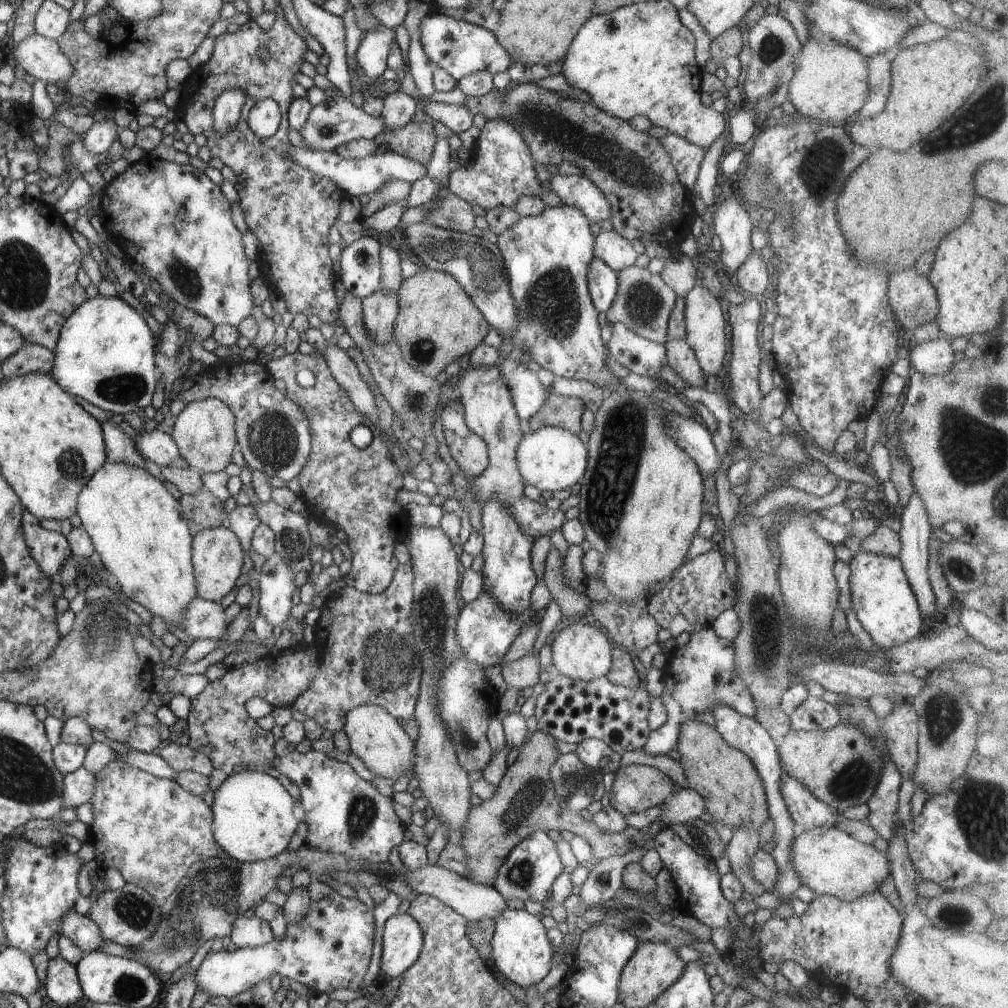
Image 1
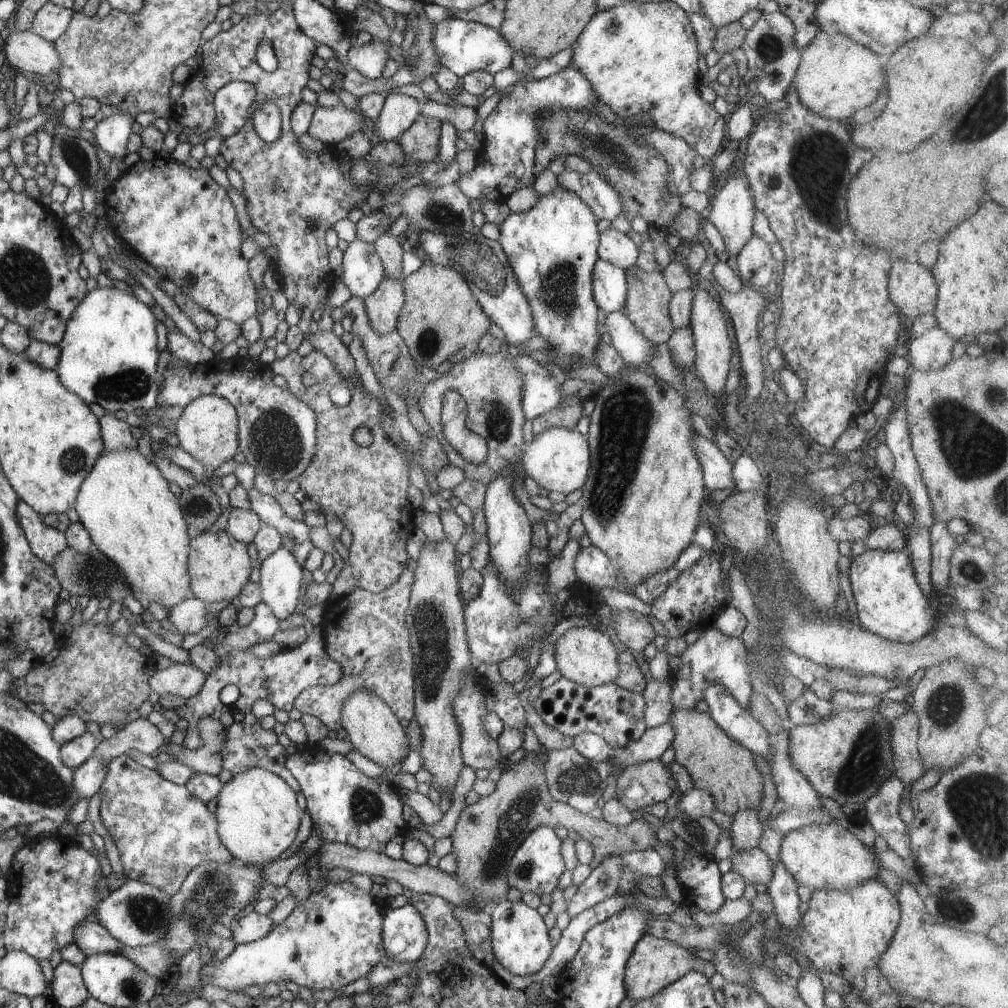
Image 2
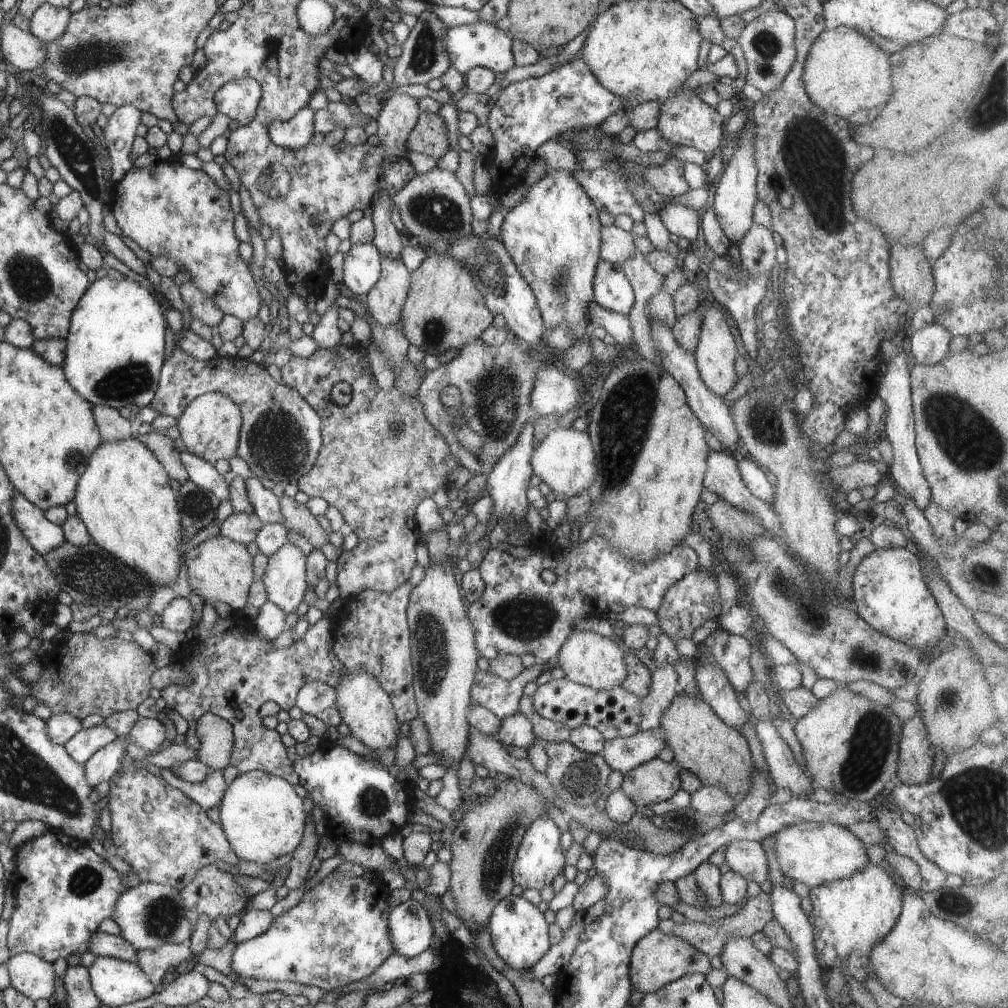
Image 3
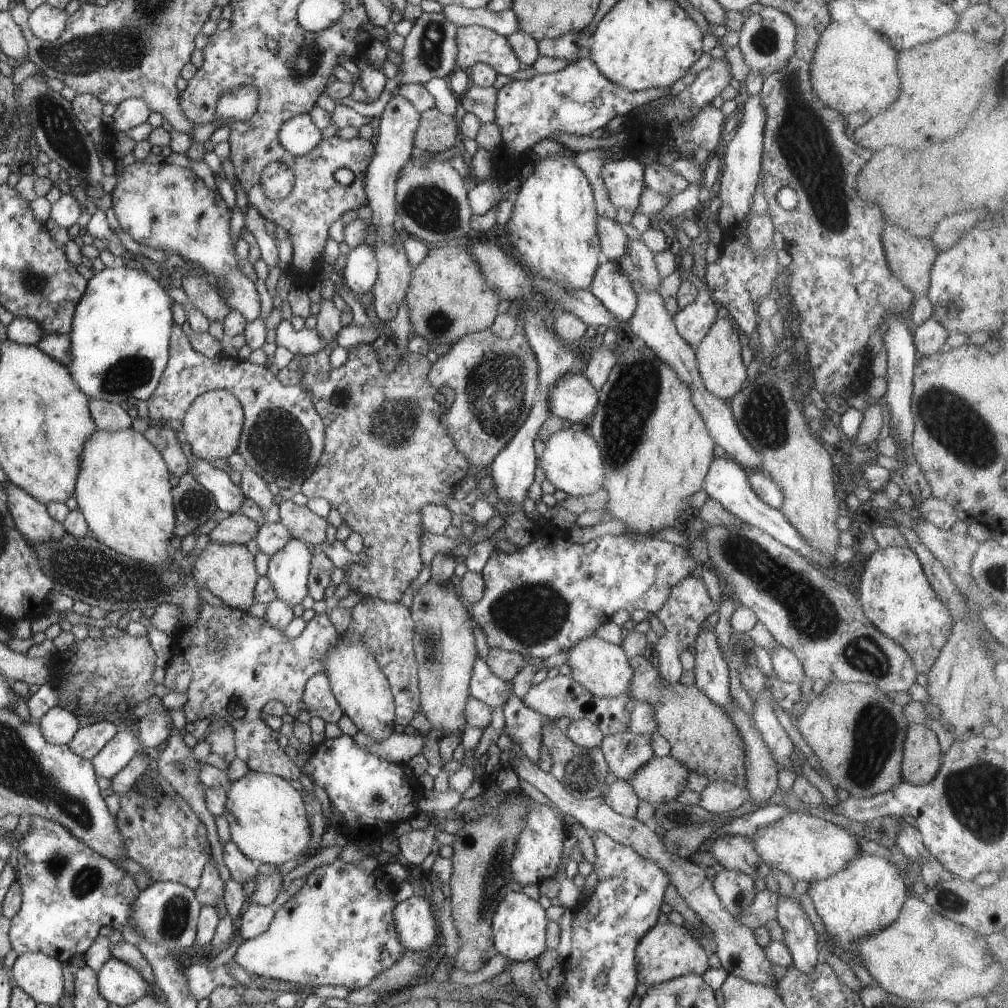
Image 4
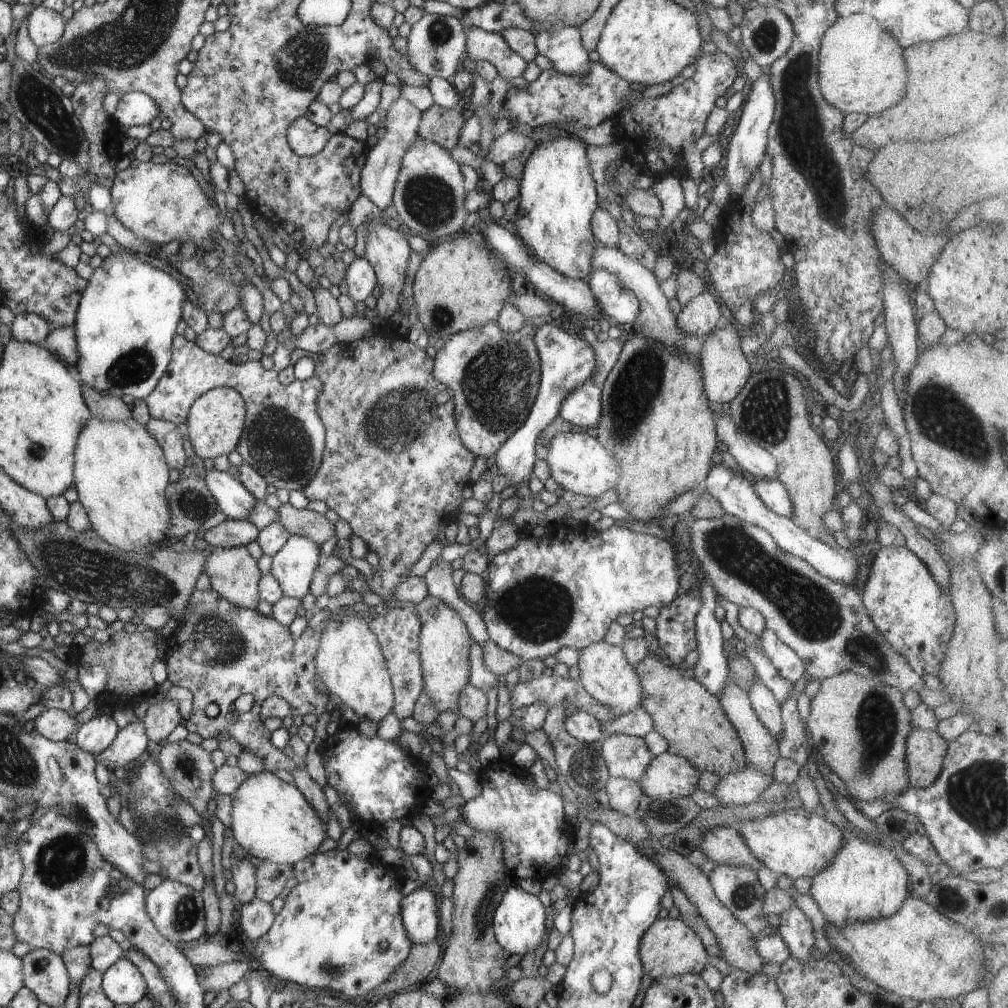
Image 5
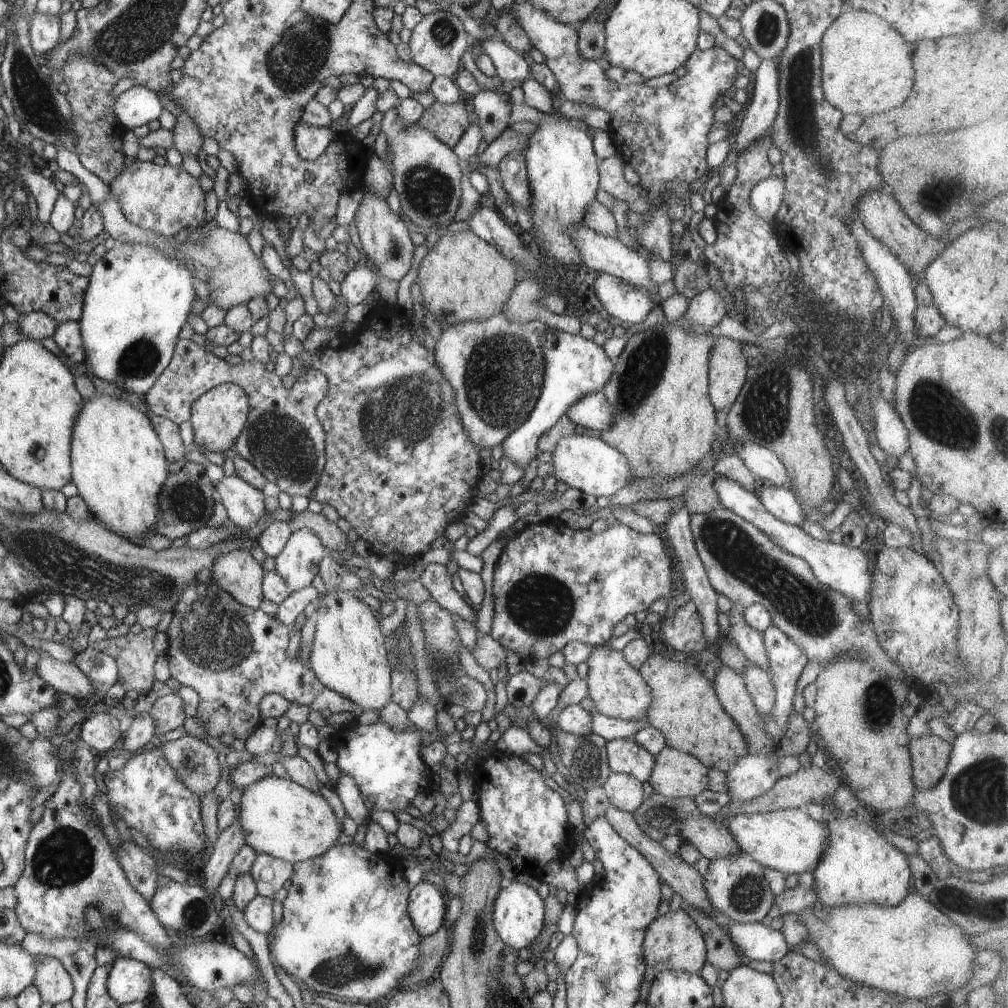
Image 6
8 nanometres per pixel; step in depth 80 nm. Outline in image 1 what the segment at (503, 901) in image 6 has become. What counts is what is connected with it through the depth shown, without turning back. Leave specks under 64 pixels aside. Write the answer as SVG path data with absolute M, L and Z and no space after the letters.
M507 907L500 910L500 914L495 917L494 930L491 941L492 958L495 968L504 974L506 979L527 989L548 976L556 948L548 940L547 930L540 916Z

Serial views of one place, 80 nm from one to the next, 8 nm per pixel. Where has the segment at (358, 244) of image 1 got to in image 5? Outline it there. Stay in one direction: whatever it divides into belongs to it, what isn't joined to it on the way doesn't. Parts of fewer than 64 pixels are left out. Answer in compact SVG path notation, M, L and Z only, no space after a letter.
M350 254L345 278L348 285L348 296L355 302L362 302L371 295L377 286L377 276L372 265L360 255Z

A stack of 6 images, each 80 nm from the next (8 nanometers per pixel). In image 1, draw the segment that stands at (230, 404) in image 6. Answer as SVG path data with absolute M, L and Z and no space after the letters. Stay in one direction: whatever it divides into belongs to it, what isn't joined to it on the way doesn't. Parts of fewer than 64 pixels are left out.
M208 397L186 404L184 410L169 421L170 429L173 430L170 436L180 450L180 456L184 460L188 460L191 468L200 472L216 473L224 471L226 466L232 463L232 454L234 454L234 447L237 444L235 424L234 412L230 410L230 406L218 398Z

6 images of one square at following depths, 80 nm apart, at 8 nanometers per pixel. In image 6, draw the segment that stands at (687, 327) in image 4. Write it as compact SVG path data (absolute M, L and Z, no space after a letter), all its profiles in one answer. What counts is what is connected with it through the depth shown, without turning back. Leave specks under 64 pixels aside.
M706 289L689 300L685 316L692 327L706 327L708 330L716 326L726 315L722 296L712 289Z

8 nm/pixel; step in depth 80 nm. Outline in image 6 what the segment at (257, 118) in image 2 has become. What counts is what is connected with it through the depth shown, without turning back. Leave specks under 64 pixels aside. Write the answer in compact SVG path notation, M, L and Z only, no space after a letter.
M300 120L294 129L295 149L303 159L318 159L334 136L330 127L312 126Z

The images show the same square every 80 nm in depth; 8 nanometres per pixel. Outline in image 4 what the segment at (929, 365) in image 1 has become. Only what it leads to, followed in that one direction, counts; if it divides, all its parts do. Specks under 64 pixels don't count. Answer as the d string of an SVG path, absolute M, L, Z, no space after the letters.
M928 319L914 330L913 341L918 356L927 357L942 351L946 347L947 328L936 320Z

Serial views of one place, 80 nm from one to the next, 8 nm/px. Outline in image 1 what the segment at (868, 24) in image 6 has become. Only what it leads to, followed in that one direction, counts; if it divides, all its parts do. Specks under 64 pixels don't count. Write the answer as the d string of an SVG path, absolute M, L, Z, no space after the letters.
M808 39L802 46L796 70L790 80L789 101L796 112L814 120L832 124L845 124L857 117L870 94L868 84L868 60L850 46L840 42Z

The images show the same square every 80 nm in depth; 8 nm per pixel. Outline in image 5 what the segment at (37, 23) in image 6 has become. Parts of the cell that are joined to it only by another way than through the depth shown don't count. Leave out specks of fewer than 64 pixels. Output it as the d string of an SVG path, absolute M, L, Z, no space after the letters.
M38 5L28 15L29 37L41 47L56 42L64 32L65 23L62 13Z

